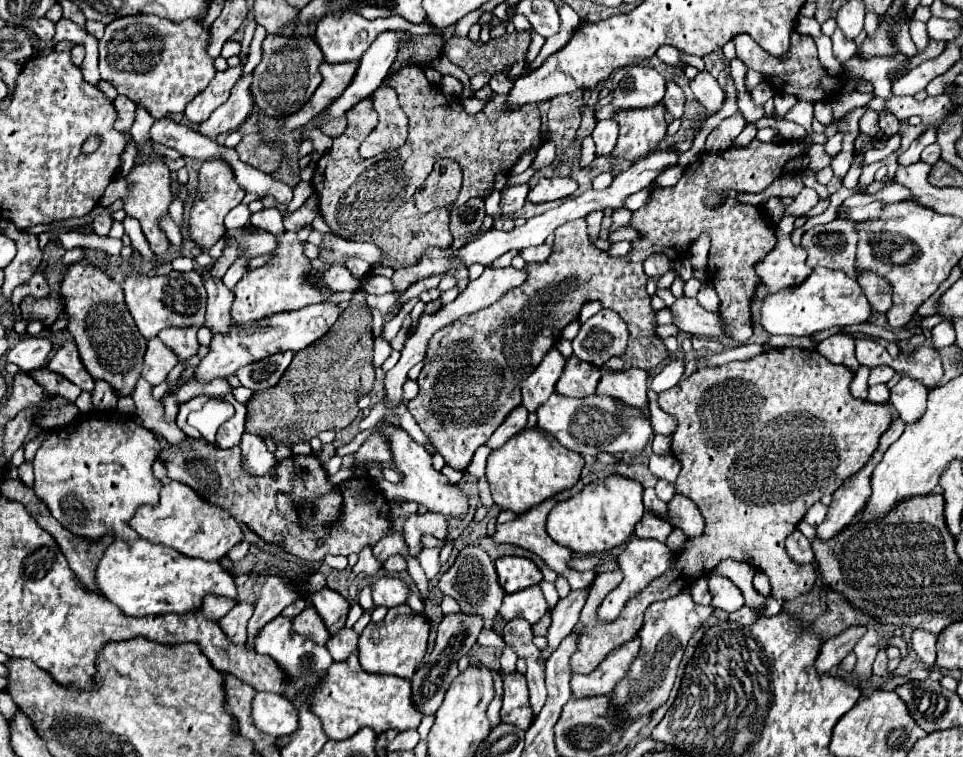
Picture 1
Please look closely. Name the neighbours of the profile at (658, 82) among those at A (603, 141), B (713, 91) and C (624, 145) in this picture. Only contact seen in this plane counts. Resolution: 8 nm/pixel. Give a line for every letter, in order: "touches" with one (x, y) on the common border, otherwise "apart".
A: touches (603, 119)
B: apart
C: touches (636, 108)

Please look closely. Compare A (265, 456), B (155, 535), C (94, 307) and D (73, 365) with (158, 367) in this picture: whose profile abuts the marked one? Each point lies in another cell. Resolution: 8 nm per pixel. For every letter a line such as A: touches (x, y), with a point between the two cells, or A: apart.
A: apart
B: apart
C: touches (143, 358)
D: apart

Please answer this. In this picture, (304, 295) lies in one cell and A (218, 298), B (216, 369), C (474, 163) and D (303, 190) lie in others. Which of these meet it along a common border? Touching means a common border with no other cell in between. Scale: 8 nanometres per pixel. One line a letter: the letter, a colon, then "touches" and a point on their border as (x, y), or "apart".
A: touches (231, 306)
B: touches (277, 312)
C: touches (318, 195)
D: touches (299, 205)

